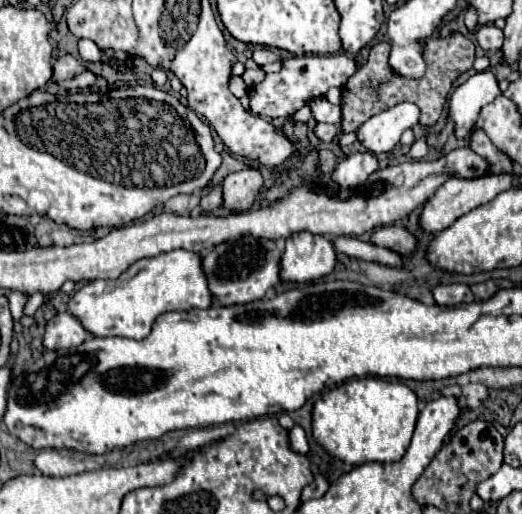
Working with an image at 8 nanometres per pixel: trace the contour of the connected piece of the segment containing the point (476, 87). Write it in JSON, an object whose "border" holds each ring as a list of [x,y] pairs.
{"border":[[[493,70],[475,72],[455,88],[445,120],[453,124],[453,134],[457,140],[467,138],[475,130],[481,108],[493,102],[497,96],[501,96],[501,90]]]}

